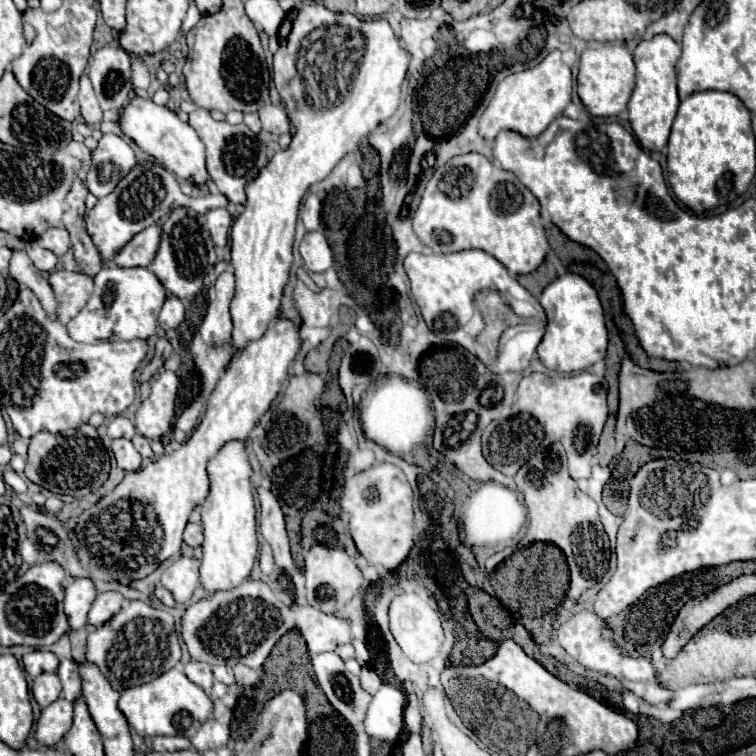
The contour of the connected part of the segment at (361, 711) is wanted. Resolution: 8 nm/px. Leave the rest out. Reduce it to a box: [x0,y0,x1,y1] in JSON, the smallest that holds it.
[312,652,372,732]

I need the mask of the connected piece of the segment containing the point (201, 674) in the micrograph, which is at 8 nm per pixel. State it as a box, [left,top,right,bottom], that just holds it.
[184,660,214,692]

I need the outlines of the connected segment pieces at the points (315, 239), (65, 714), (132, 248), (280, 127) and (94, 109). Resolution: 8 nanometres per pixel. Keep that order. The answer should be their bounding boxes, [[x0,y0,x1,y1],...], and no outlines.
[[300,230,334,272],[36,698,72,746],[114,226,160,266],[260,104,290,134],[78,76,102,124]]

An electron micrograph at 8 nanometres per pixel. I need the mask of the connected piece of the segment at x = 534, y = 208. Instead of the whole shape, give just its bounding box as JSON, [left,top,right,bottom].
[414,152,550,276]

